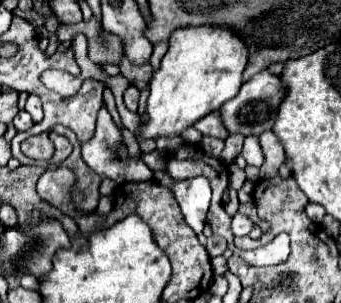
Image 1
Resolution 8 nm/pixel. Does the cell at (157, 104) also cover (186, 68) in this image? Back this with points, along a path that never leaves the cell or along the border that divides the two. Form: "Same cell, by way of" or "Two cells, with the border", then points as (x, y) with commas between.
Same cell, by way of (155, 101)

